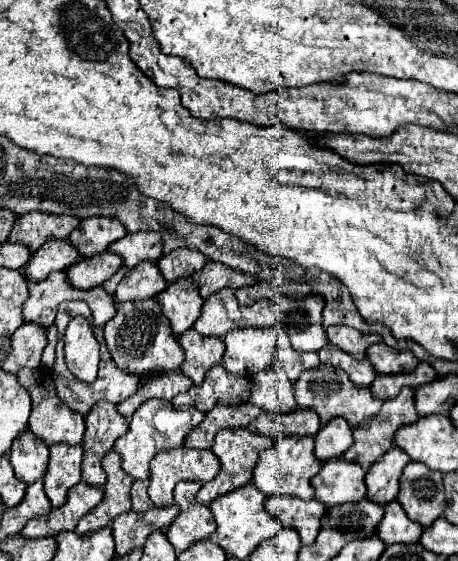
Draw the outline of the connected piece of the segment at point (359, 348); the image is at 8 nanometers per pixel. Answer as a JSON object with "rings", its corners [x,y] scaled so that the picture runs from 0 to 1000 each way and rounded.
{"rings":[[[718,581],[714,585],[714,602],[727,617],[749,620],[758,631],[775,635],[775,642],[793,642],[797,627],[810,613],[828,610],[823,595],[793,595],[779,585],[766,581]]]}

